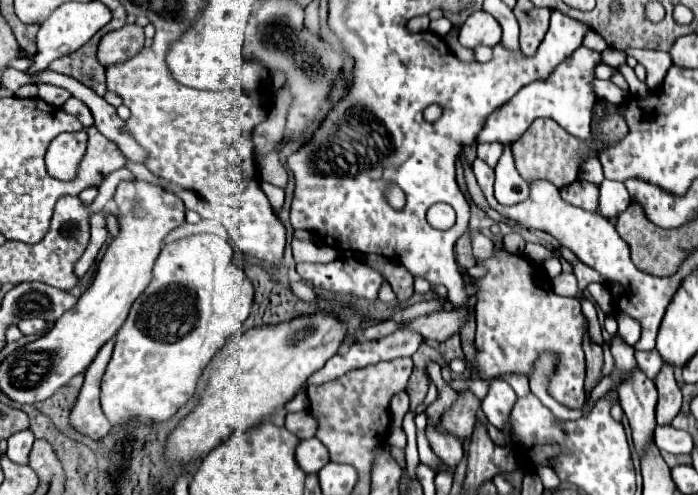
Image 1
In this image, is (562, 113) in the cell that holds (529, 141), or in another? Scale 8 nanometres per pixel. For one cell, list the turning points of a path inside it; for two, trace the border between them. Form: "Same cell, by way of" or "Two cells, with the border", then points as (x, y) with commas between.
Two cells, with the border (511, 145), (524, 132), (528, 131), (530, 124), (534, 120), (541, 117), (555, 120), (566, 132), (569, 132), (582, 142), (590, 142), (594, 130)

